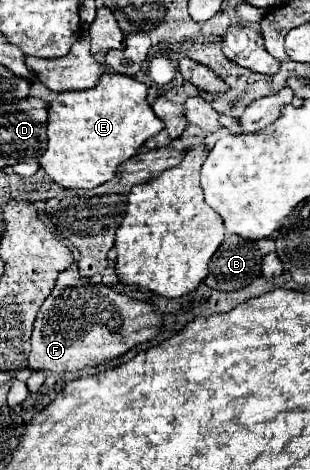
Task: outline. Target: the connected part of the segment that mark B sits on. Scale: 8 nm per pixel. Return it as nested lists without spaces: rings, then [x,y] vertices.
[[[231,235],[215,251],[209,265],[207,285],[217,291],[237,291],[261,275],[261,251],[247,239]]]

